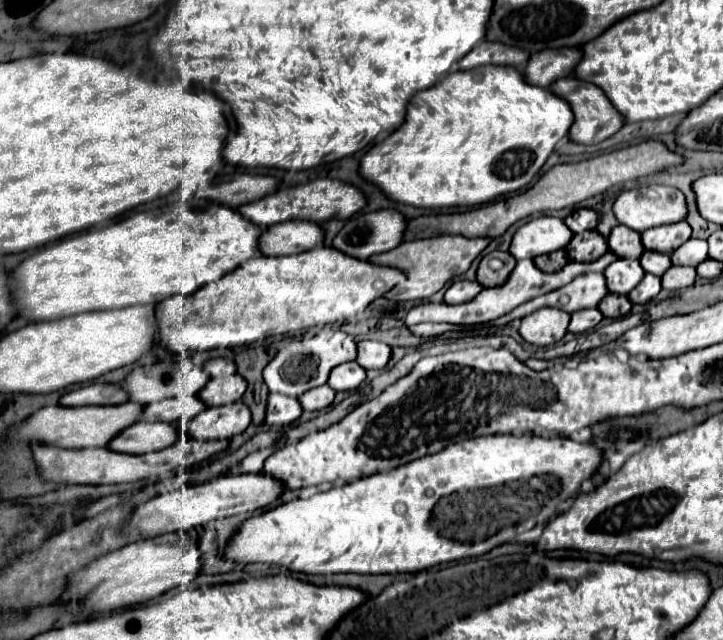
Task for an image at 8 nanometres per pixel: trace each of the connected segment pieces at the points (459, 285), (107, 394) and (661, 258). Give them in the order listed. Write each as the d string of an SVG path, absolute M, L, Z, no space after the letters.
M456 279L450 289L444 295L444 301L448 305L460 305L470 299L474 299L482 291L482 285L478 281L466 281L466 279Z
M94 383L88 387L74 389L60 397L60 405L64 407L80 407L80 405L120 405L128 401L126 391L120 385L112 383Z
M648 249L642 253L640 263L642 263L644 271L648 271L648 273L652 273L652 275L658 275L658 277L662 277L662 275L672 267L670 255L666 255L666 253L656 253L656 251L648 251Z

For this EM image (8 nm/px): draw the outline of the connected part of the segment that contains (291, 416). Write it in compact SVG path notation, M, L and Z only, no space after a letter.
M270 393L268 405L266 405L268 425L278 425L278 427L292 425L302 415L302 407L298 399L299 397L282 397L282 395Z

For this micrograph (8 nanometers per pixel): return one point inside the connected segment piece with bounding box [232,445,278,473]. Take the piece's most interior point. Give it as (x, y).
(253, 463)

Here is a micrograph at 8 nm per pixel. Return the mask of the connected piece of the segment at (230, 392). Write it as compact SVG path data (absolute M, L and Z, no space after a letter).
M228 375L220 379L210 379L210 383L200 391L200 401L204 401L208 407L228 405L242 399L246 389L246 381L240 375Z

